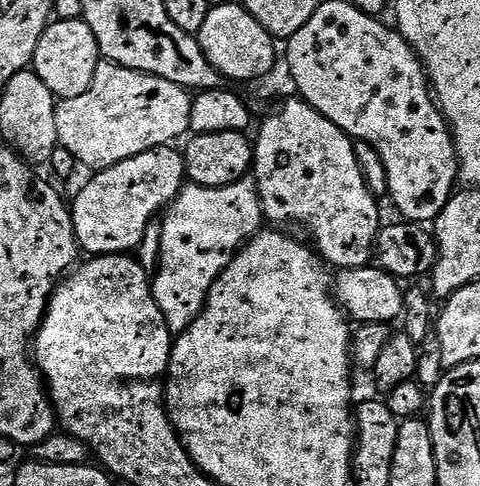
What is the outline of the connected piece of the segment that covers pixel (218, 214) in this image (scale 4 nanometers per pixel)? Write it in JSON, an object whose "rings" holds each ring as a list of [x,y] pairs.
{"rings":[[[246,176],[223,188],[182,185],[177,199],[164,211],[157,274],[155,270],[151,285],[155,304],[159,304],[159,312],[163,312],[163,320],[167,320],[167,328],[175,336],[195,324],[219,275],[238,250],[262,229],[261,194],[251,179]]]}

